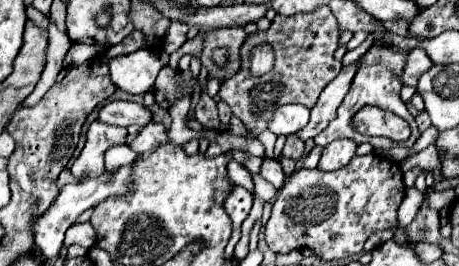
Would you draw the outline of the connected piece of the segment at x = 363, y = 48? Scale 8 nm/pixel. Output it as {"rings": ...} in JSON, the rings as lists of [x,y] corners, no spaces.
{"rings":[[[368,35],[367,39],[361,45],[359,45],[359,47],[351,51],[347,51],[341,60],[342,65],[347,66],[349,64],[356,62],[372,46],[374,38],[375,37],[373,37],[373,35]]]}

